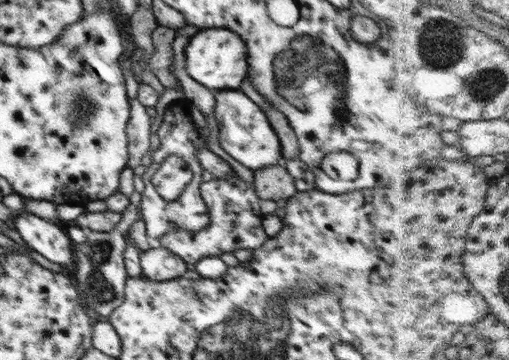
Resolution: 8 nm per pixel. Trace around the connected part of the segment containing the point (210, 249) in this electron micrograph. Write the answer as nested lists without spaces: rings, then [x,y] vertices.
[[[236,172],[227,178],[215,178],[201,183],[201,196],[209,209],[211,222],[194,234],[186,229],[173,227],[159,240],[162,246],[173,254],[179,255],[184,262],[196,264],[208,256],[233,253],[235,249],[255,250],[269,238],[263,228],[264,215],[260,212],[260,199],[254,186],[241,180]]]

